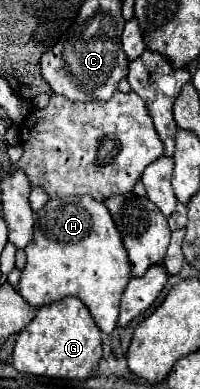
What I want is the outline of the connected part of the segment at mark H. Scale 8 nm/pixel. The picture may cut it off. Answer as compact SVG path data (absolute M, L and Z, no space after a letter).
M91 195L49 199L47 205L35 213L35 235L33 241L25 247L25 255L27 255L27 265L21 271L19 293L31 307L49 305L63 297L79 297L103 333L109 335L117 327L119 301L131 279L131 267L121 235L111 219L109 209L103 203L91 199Z

